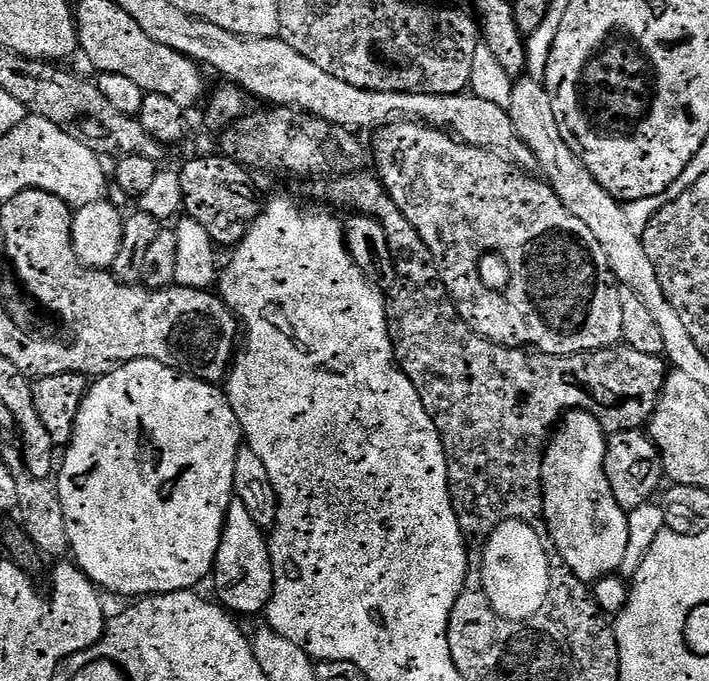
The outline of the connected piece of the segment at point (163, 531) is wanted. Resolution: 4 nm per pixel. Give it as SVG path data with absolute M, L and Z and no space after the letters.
M135 360L113 368L105 376L93 379L78 410L72 443L67 445L65 452L68 453L65 456L63 453L62 463L54 480L62 510L68 519L68 533L72 543L70 552L71 555L76 555L75 563L105 593L117 592L120 596L132 596L128 598L160 596L163 592L186 592L200 586L196 584L202 583L207 576L209 579L216 566L226 514L234 499L234 464L238 462L241 447L240 423L227 395L217 385L207 384L197 376L171 368L157 360Z

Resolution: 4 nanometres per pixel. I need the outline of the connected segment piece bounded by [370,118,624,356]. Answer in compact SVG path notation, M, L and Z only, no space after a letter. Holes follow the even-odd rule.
M403 118L391 123L385 124L383 127L375 129L374 135L376 136L372 140L370 140L370 152L376 155L376 168L375 171L378 173L381 180L384 182L384 189L387 190L389 198L395 202L398 206L398 210L402 210L402 214L408 221L410 222L410 226L414 226L418 230L418 234L422 238L424 242L426 242L426 246L432 252L433 256L436 257L439 266L440 266L440 277L444 280L444 285L446 286L446 290L452 296L452 301L456 304L456 309L458 310L458 314L462 317L463 320L471 326L475 332L480 336L486 337L487 340L493 340L496 344L501 344L502 346L506 346L507 348L527 348L527 349L535 349L538 352L545 352L546 354L554 354L555 356L569 356L570 354L578 354L579 352L593 352L594 350L602 350L603 348L614 348L617 347L623 341L624 338L624 330L622 328L622 298L620 297L620 293L622 291L621 285L618 283L616 276L610 270L610 261L608 261L608 255L606 254L606 250L602 250L602 242L598 242L598 238L594 238L594 233L590 231L590 226L586 226L586 222L581 222L580 219L574 218L574 214L570 214L570 210L566 210L566 206L563 202L558 198L558 194L555 190L552 189L550 183L545 182L543 179L535 180L532 176L527 176L526 173L523 172L520 168L515 168L514 165L511 164L510 161L507 160L507 155L501 154L496 150L489 150L486 148L476 148L472 144L466 144L461 142L457 137L453 136L451 132L443 129L443 128L433 128L427 124L423 124L421 122L417 122L414 120L405 120ZM487 252L497 252L498 255L501 256L502 259L508 263L508 289L505 292L495 292L492 288L487 288L484 285L484 280L480 277L480 259L483 258Z

